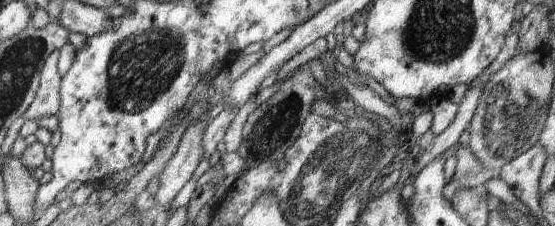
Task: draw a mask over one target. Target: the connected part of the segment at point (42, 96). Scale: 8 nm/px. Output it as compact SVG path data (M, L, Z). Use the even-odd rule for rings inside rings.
M56 50L51 53L47 62L43 65L40 72L40 85L33 103L23 113L25 120L37 120L44 116L56 115L60 109L60 86L61 75L58 72L58 60L60 51Z

